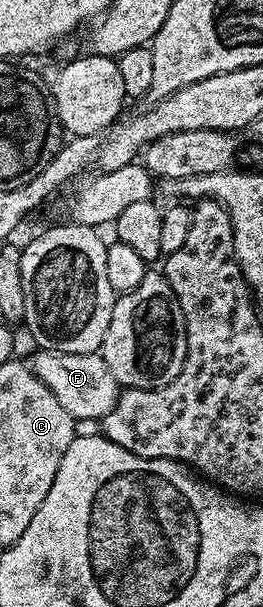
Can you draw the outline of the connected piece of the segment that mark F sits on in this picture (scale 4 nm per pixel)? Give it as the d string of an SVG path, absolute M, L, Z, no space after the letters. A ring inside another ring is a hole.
M38 348L35 353L28 360L30 369L44 382L44 386L48 386L48 390L52 390L52 394L56 394L60 406L64 406L75 421L101 421L108 410L116 406L120 385L98 352L53 352Z

